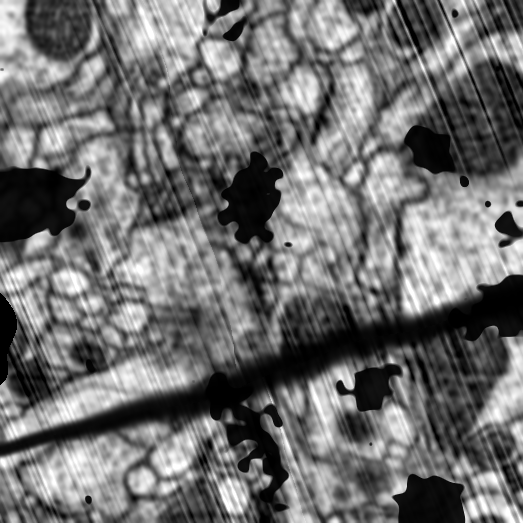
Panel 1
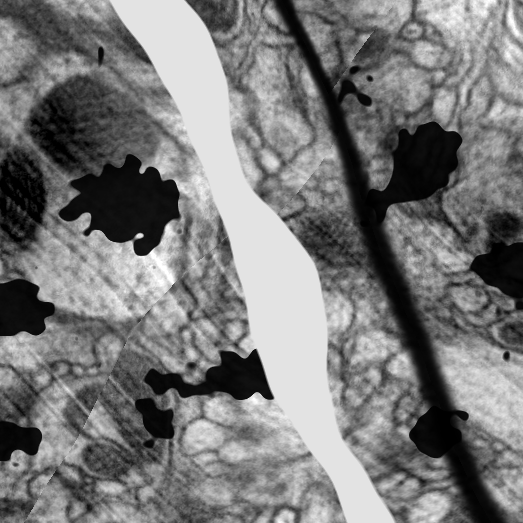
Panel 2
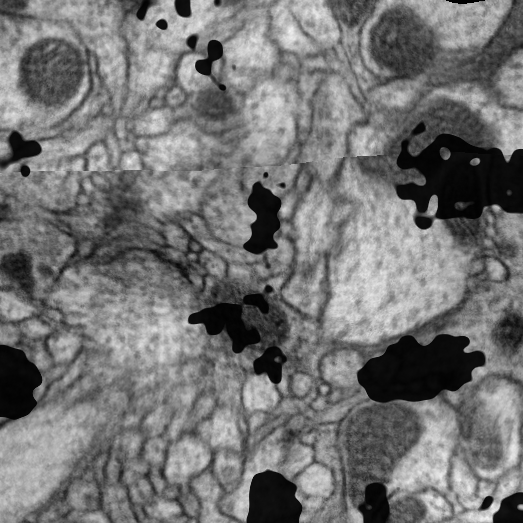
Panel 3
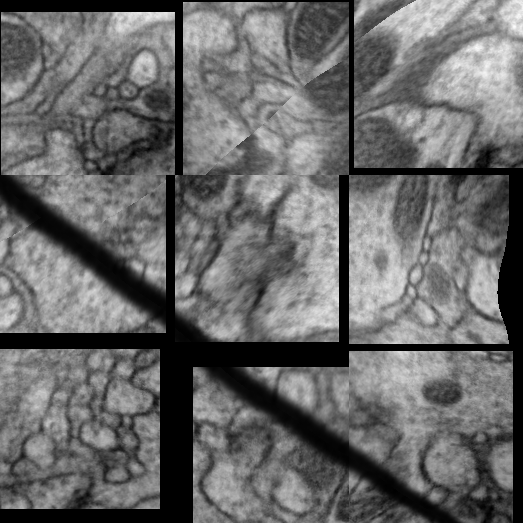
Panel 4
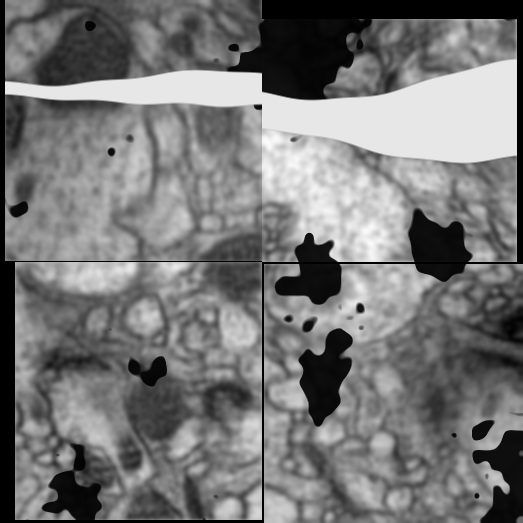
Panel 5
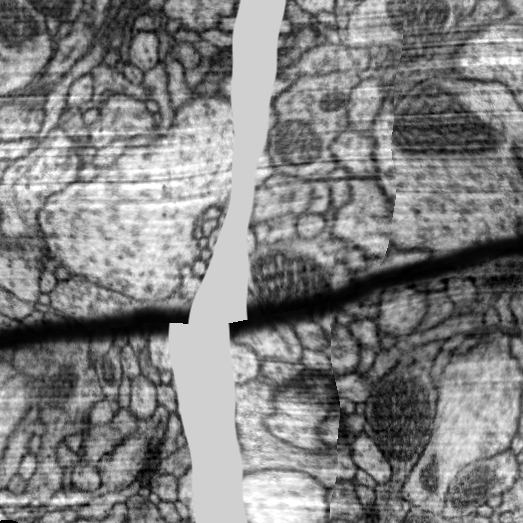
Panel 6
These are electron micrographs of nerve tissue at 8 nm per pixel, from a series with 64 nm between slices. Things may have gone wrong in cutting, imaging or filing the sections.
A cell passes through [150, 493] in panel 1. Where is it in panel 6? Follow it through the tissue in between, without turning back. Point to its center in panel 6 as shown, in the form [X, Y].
[84, 477]

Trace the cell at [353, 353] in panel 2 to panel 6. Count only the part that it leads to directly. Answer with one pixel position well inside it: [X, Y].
[267, 337]

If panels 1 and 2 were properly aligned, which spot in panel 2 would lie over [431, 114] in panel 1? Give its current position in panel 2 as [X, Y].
[145, 120]

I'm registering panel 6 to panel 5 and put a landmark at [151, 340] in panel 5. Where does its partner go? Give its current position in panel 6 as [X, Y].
[398, 339]

